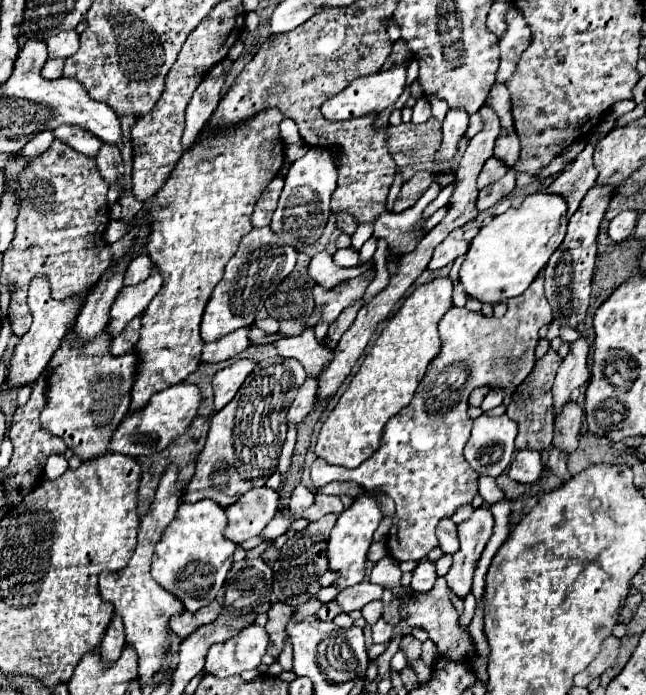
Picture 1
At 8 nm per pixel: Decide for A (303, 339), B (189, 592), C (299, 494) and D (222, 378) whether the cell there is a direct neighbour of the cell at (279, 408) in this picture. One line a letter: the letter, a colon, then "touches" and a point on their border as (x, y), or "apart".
A: touches (298, 361)
B: touches (203, 499)
C: apart
D: touches (237, 391)

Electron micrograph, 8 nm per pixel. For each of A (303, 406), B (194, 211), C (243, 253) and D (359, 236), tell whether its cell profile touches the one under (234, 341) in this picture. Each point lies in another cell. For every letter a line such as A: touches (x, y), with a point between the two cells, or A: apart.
A: apart
B: touches (200, 352)
C: touches (226, 334)
D: apart

